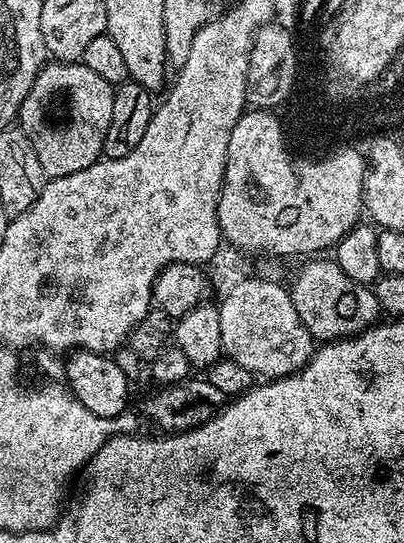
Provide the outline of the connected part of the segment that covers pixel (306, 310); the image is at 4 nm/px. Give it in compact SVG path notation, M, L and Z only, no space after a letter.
M323 259L308 260L311 262L296 275L295 282L290 282L289 285L293 307L297 307L297 315L301 315L301 323L305 323L305 327L310 331L312 338L319 343L342 341L349 337L356 337L357 334L363 333L376 324L380 320L381 310L374 288L349 279L349 275L345 275L345 271L341 271L341 267L335 260L319 260Z

